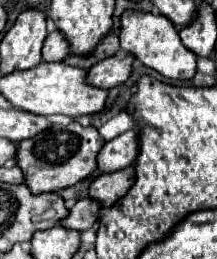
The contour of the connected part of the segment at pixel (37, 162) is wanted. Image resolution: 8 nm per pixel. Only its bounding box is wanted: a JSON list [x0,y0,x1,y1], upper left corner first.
[17,121,105,193]

